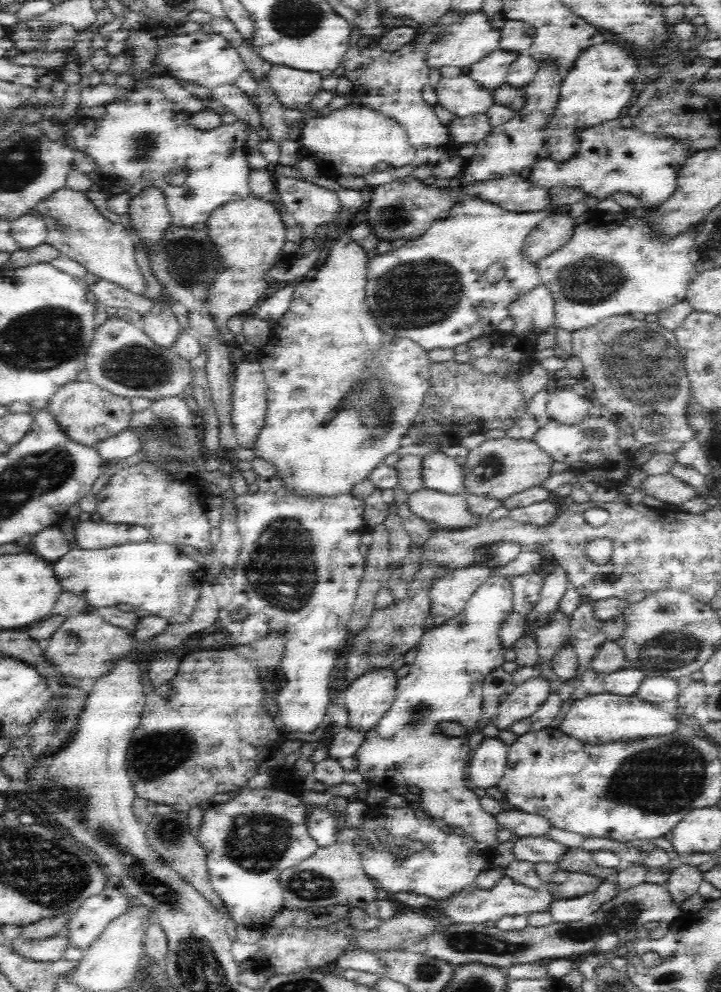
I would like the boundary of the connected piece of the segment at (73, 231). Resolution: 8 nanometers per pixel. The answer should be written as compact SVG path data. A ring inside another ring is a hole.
M66 186L41 201L32 213L46 221L46 243L57 248L62 255L79 262L88 273L144 297L147 281L134 257L133 238L121 224L106 220L84 192L74 192Z

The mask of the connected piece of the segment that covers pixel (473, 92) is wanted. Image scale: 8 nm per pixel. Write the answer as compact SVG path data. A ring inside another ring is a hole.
M469 75L441 79L435 91L437 106L444 107L458 118L486 115L495 104L491 91L482 88Z

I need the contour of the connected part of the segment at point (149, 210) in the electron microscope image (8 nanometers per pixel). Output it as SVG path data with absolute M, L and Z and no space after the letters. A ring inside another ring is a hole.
M146 188L129 203L132 227L142 242L156 242L171 224L165 195L156 188Z

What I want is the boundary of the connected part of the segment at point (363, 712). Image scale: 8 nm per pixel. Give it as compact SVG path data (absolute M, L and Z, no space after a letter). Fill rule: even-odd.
M392 667L368 670L347 686L344 706L348 709L348 723L354 728L370 730L386 714L396 700L399 680Z

